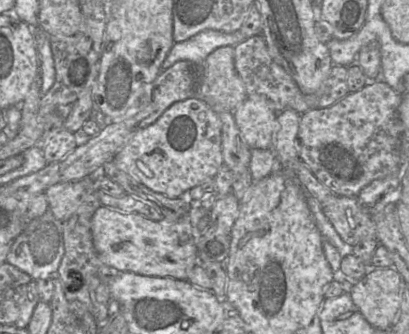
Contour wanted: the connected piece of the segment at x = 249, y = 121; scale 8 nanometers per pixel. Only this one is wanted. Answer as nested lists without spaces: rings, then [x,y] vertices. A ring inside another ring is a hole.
[[[251,95],[233,111],[242,141],[249,149],[272,149],[277,112],[265,96]]]

